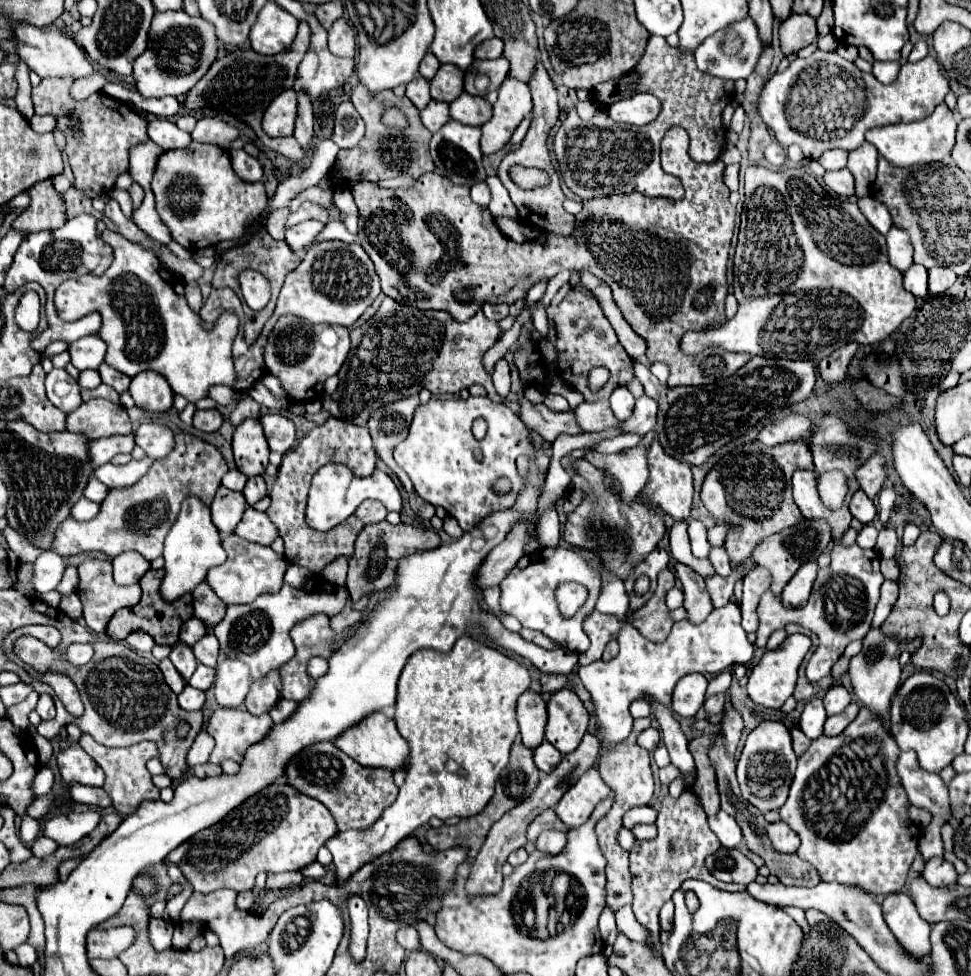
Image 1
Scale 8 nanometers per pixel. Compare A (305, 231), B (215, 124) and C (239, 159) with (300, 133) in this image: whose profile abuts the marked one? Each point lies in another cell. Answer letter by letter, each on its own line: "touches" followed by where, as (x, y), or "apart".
A: apart
B: apart
C: apart

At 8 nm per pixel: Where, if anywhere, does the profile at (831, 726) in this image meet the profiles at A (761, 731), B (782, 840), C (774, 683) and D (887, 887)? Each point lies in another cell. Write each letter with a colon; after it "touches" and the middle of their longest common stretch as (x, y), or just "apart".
A: apart
B: apart
C: apart
D: touches (845, 728)

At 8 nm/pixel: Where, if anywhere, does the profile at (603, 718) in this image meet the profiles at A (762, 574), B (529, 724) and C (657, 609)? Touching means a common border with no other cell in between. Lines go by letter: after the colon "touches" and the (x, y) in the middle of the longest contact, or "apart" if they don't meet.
A: touches (741, 620)
B: apart
C: touches (646, 637)

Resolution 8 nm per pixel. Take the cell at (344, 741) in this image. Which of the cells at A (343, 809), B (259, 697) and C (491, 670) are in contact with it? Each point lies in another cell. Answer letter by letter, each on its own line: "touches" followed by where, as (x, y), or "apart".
A: touches (356, 760)
B: apart
C: touches (401, 734)

